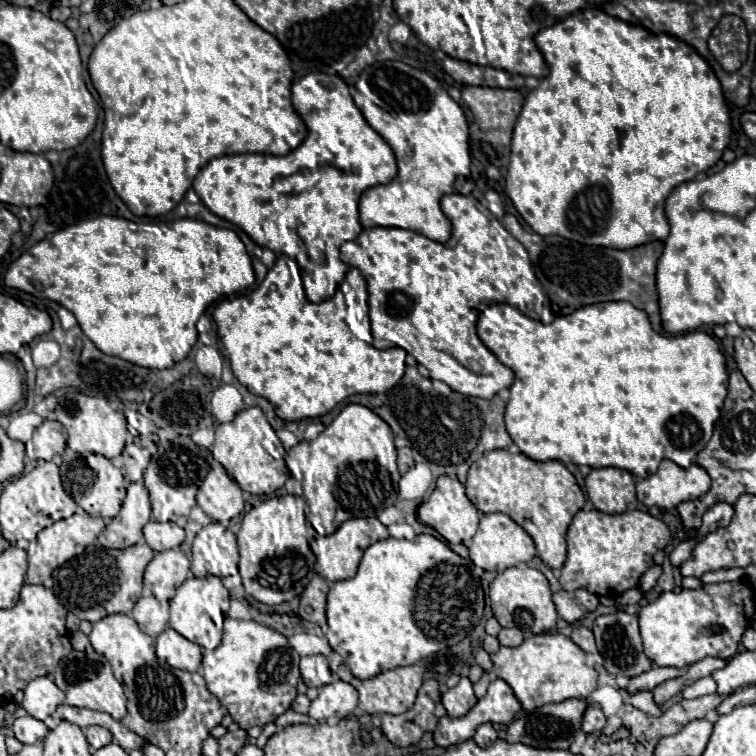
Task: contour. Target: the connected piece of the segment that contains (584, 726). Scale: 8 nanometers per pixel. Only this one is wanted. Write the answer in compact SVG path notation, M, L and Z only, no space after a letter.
M589 706L583 714L583 720L581 720L581 730L583 732L595 732L595 730L601 730L605 726L605 714L601 712L601 708L597 706Z

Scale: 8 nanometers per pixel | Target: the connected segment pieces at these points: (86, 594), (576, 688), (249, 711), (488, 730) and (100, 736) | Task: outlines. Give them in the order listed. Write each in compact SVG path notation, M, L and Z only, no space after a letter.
M135 544L135 546L129 546L125 550L107 550L101 546L89 546L89 548L85 548L83 554L71 558L69 562L65 562L63 566L59 566L53 572L57 596L65 604L65 608L69 608L69 612L73 612L81 620L97 622L109 614L129 614L141 596L143 572L145 572L145 566L149 564L149 560L153 556L155 556L155 552L147 544Z
M553 632L553 634L537 634L515 648L501 646L497 654L491 656L495 668L481 676L477 684L473 684L475 696L483 698L487 686L495 678L503 678L523 704L523 710L535 710L539 706L551 702L563 702L569 698L589 698L591 692L597 688L597 672L595 668L587 666L585 652L567 636Z
M224 619L223 642L219 648L207 652L203 650L203 676L211 694L219 698L219 702L229 710L233 720L243 728L249 730L251 726L265 726L289 710L291 702L297 696L297 682L301 678L299 672L299 654L289 646L287 638L277 630L271 630L259 622L245 622L245 620Z
M481 724L481 726L477 728L473 740L475 740L475 744L477 744L479 748L485 748L487 744L493 744L493 742L497 740L497 732L495 732L495 728L493 728L491 724Z
M89 726L89 728L83 730L83 734L85 734L87 742L89 742L93 748L103 748L103 746L107 746L107 744L113 742L111 732L109 732L107 728L103 728L103 726Z

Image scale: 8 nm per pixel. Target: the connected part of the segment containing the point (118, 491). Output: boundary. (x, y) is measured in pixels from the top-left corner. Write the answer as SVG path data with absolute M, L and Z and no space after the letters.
M67 450L63 454L61 464L61 476L65 480L67 492L73 496L73 500L89 514L89 516L101 516L101 518L113 518L119 514L121 504L125 500L125 478L119 468L111 464L105 456L99 454L77 454Z

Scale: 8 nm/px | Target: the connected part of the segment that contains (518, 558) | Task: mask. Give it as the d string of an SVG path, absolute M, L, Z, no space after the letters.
M483 514L479 522L479 530L469 542L469 556L475 566L489 572L503 572L505 568L529 562L535 556L535 544L531 536L515 524L507 514Z

